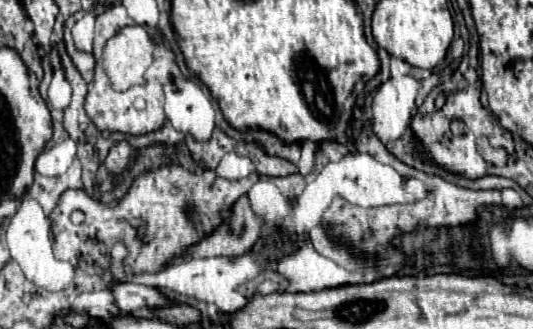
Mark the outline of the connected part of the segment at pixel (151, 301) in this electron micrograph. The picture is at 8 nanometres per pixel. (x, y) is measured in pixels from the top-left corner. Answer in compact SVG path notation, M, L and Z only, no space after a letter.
M121 282L113 286L115 304L123 312L135 312L141 308L165 308L175 304L175 300L161 294L157 288L135 284L135 282Z

